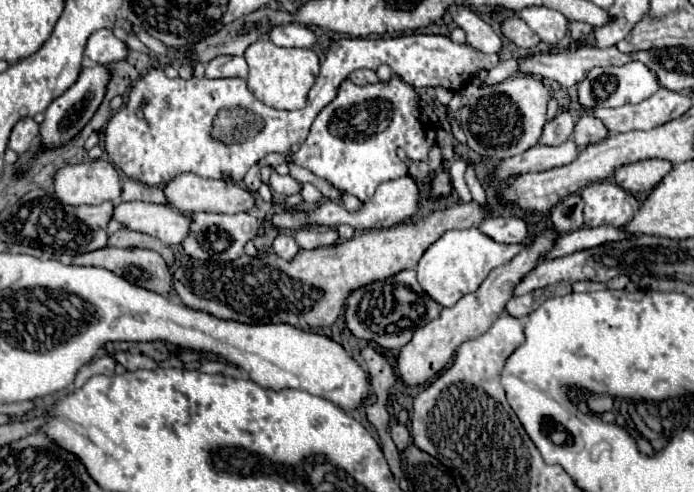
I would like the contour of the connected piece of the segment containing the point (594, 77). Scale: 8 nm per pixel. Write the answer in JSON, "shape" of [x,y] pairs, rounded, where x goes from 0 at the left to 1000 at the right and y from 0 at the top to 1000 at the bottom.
{"shape":[[[909,124],[898,136],[857,136],[852,140],[843,161],[834,169],[831,197],[834,213],[843,222],[857,222],[857,217],[892,217],[901,209],[924,209],[927,201],[938,197],[950,181],[947,157],[924,128],[924,124]]]}

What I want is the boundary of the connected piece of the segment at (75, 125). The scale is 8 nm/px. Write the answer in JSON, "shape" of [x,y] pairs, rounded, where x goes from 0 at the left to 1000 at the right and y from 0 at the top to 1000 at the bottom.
{"shape":[[[137,132],[131,140],[120,136],[111,169],[99,177],[88,197],[82,197],[65,226],[65,246],[59,254],[59,291],[65,299],[85,299],[99,291],[105,278],[111,278],[114,266],[128,250],[128,242],[137,234],[140,217],[146,213],[154,169],[157,169],[157,144],[148,132]]]}

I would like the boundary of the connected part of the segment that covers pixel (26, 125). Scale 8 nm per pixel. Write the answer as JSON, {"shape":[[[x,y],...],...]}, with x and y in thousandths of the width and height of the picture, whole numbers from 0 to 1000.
{"shape":[[[39,238],[39,242],[30,242],[19,266],[16,266],[16,283],[13,283],[13,299],[22,307],[22,311],[36,311],[48,287],[56,278],[56,254]]]}

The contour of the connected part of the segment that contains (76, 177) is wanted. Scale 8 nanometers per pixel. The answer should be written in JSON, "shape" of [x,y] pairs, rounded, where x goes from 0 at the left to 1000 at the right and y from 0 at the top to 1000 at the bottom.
{"shape":[[[148,323],[94,335],[76,360],[79,396],[105,421],[171,409],[174,368],[169,343]]]}

